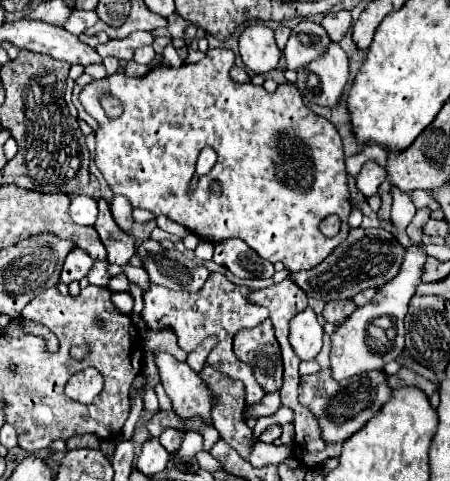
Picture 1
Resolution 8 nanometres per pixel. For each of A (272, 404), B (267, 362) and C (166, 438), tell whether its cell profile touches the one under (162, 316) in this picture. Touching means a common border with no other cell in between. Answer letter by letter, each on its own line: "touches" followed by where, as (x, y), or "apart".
A: touches (256, 402)
B: touches (244, 361)
C: apart

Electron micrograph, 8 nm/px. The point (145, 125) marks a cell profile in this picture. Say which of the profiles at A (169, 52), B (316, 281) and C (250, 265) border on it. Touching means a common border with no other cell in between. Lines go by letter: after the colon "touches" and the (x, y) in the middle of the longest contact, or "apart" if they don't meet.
A: touches (173, 67)
B: touches (325, 258)
C: touches (248, 246)

